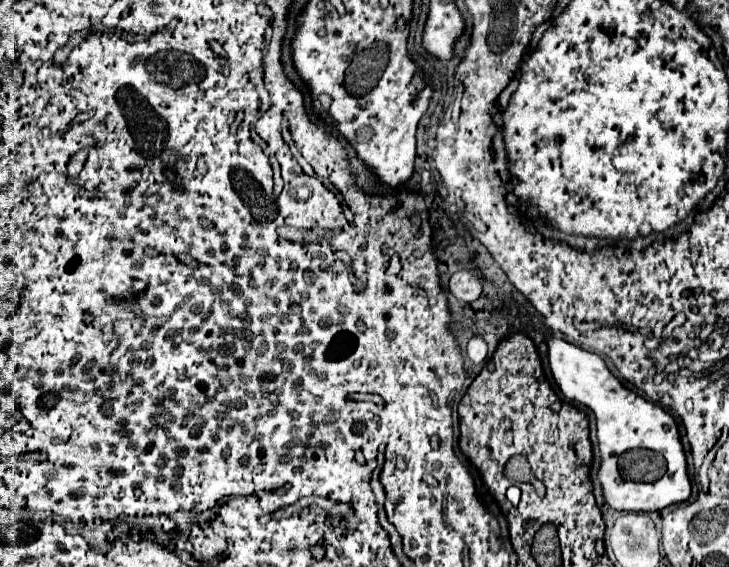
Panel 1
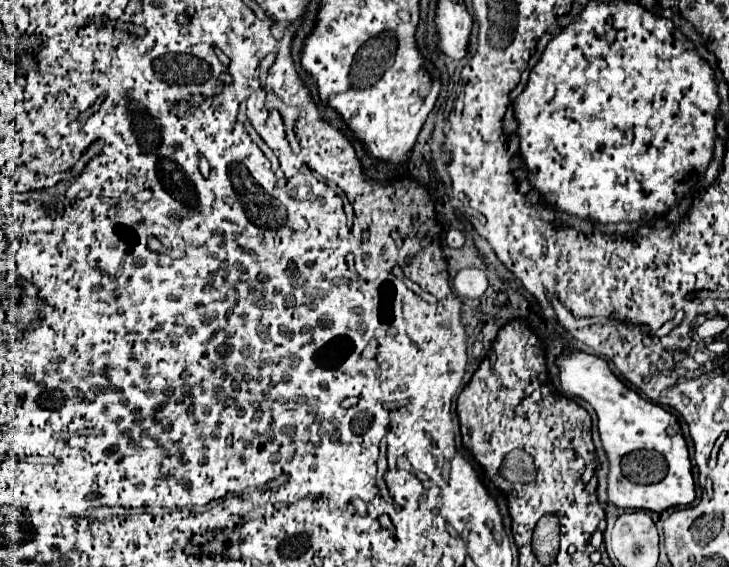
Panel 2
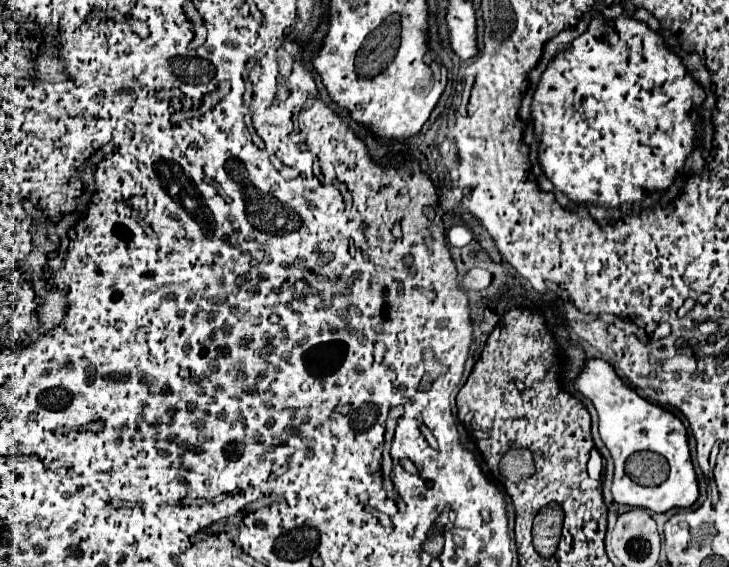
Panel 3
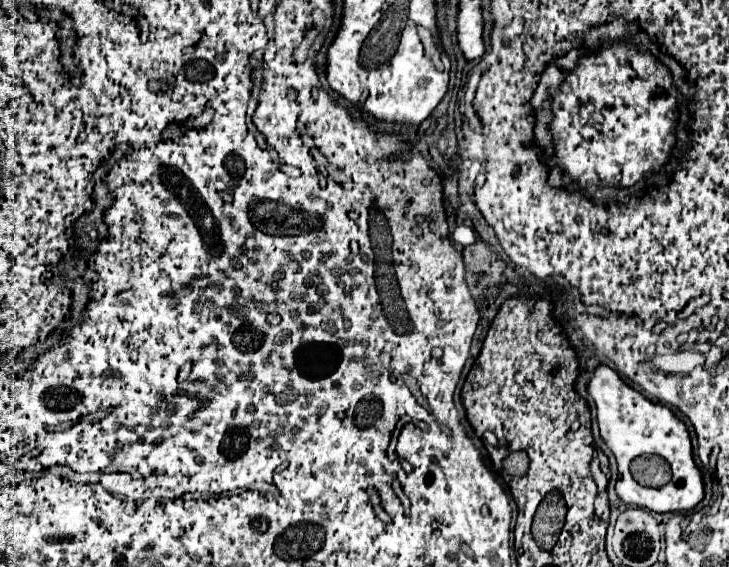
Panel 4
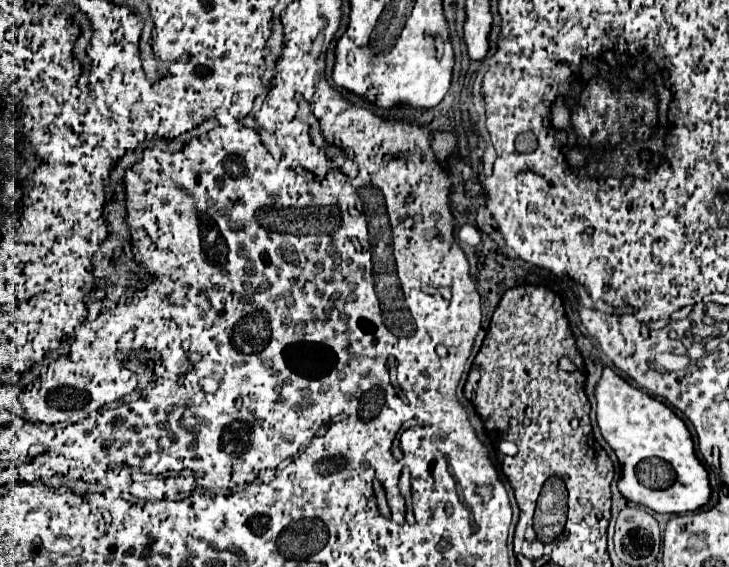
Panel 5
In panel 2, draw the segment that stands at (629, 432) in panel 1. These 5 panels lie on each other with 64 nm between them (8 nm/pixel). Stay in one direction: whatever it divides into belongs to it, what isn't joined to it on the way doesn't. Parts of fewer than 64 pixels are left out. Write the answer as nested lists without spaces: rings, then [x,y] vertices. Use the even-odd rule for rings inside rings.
[[[564,348],[556,358],[556,368],[566,396],[586,400],[598,414],[600,440],[608,458],[608,500],[614,506],[662,512],[694,500],[696,490],[688,448],[674,414],[624,386],[600,356]]]

